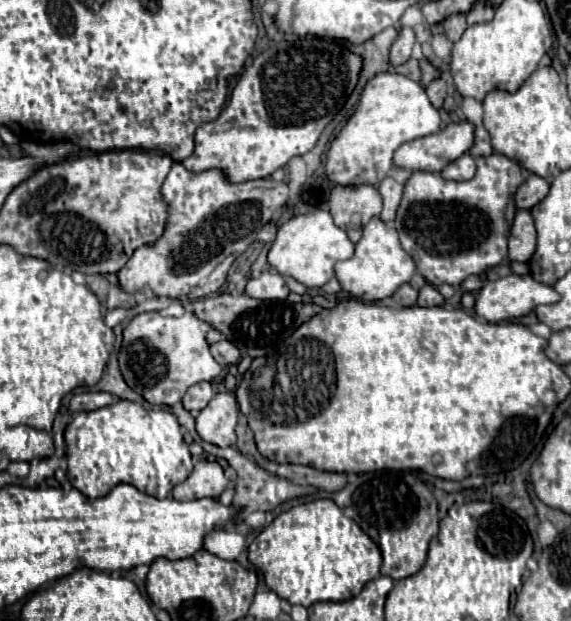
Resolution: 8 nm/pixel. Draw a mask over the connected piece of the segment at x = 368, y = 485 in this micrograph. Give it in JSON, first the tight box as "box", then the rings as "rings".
{"box":[353,471,439,581],"rings":[[[379,471],[353,493],[353,521],[381,549],[381,575],[395,581],[417,573],[425,559],[429,541],[439,533],[438,506],[433,493],[411,473]]]}

